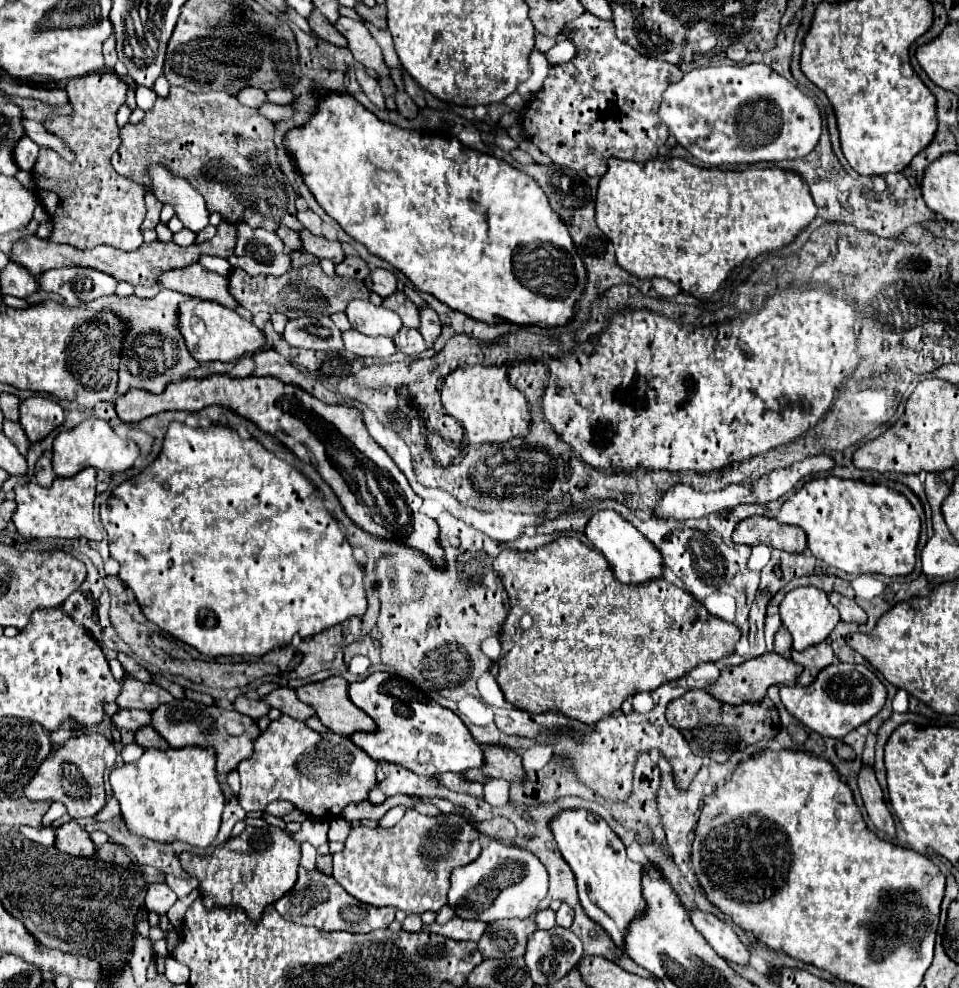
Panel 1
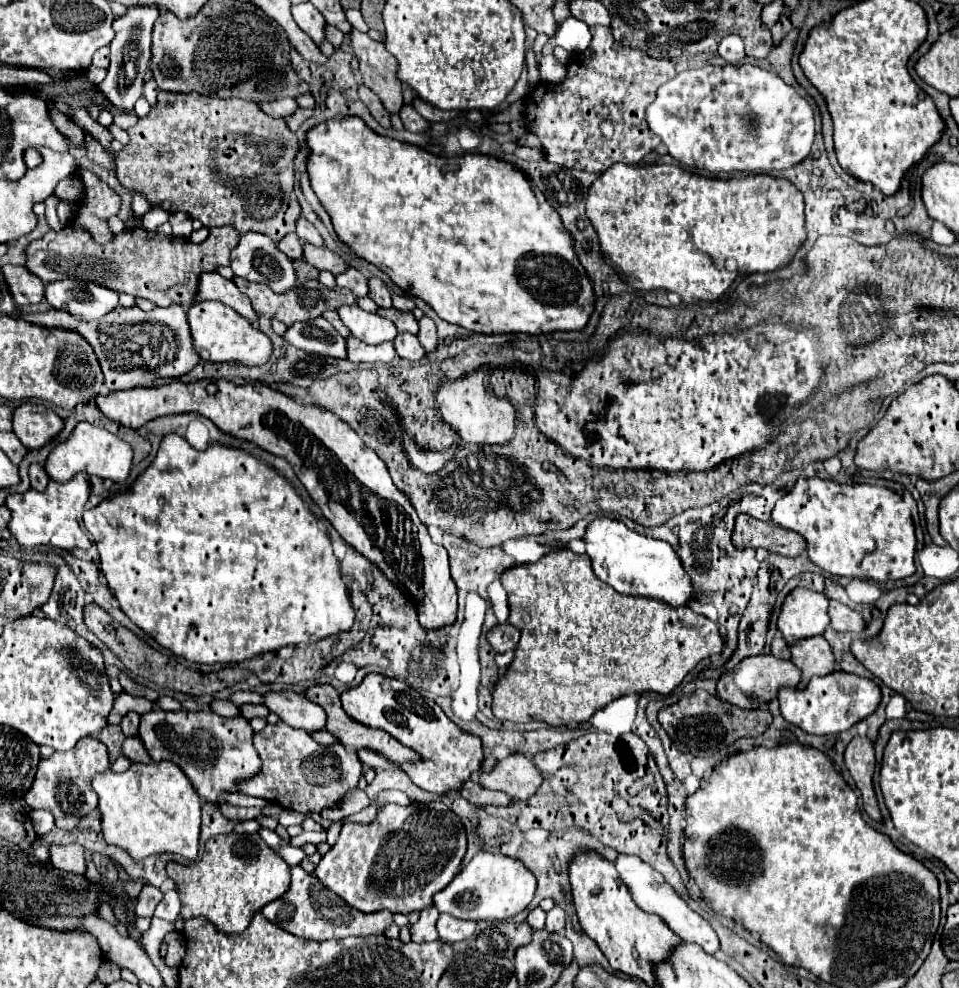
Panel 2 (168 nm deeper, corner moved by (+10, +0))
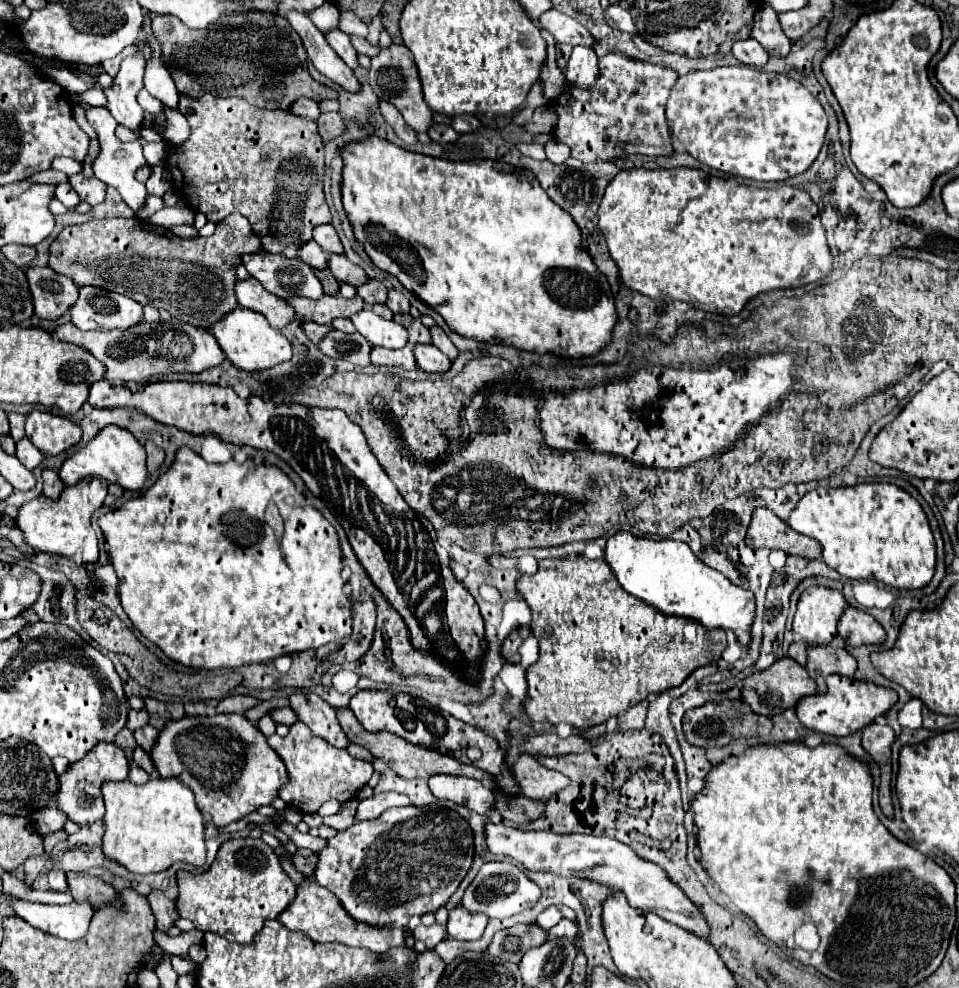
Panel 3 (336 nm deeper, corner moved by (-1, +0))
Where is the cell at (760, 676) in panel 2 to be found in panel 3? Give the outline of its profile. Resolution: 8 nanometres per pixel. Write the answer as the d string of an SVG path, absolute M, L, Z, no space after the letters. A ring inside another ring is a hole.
M782 657L778 659L770 669L752 673L750 677L746 677L742 681L742 699L744 703L748 703L752 707L754 713L764 715L764 717L774 717L784 713L790 707L796 707L796 703L802 697L808 695L816 695L816 685L814 681L808 677L806 669L802 665L798 665L794 659L790 657Z

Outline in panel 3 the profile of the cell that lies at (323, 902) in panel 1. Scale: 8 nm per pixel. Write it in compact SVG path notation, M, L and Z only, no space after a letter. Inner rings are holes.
M304 881L296 893L296 899L282 911L278 921L290 929L304 931L312 941L318 943L344 943L354 947L364 947L372 951L374 955L384 955L392 947L404 947L404 929L370 929L370 925L358 925L348 913L344 913L342 905L338 905L338 899L320 885L314 885L310 881Z

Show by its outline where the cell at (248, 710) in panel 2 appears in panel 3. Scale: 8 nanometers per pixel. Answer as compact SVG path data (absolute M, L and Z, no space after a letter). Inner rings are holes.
M284 707L284 709L276 709L270 713L270 717L276 721L276 723L284 723L284 725L294 725L298 721L298 715L290 709L290 707Z

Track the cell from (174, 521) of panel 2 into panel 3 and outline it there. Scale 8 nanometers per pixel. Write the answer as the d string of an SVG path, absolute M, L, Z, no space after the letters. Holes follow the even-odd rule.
M182 447L176 453L176 459L172 463L172 467L138 499L130 499L128 503L124 503L120 509L110 511L106 515L102 515L98 519L100 529L110 545L110 561L112 567L118 575L118 595L120 595L120 603L122 609L126 611L128 619L132 621L132 625L154 645L158 645L162 649L162 653L182 665L188 667L200 667L200 669L222 669L222 667L242 667L242 665L250 665L250 663L264 663L264 661L274 661L276 657L282 655L294 655L300 651L308 651L308 649L318 649L330 641L336 639L344 639L352 633L352 613L350 613L350 599L346 593L346 583L340 577L342 571L342 553L340 553L340 545L338 545L338 535L336 529L324 519L324 517L312 517L312 509L308 507L304 495L300 495L294 487L294 483L290 481L290 477L278 469L278 467L266 467L266 465L240 465L236 461L228 461L222 465L210 465L206 463L198 453L194 453L188 447ZM274 501L280 509L280 515L284 519L284 533L278 537L274 533L274 529L270 529L264 521L264 509L268 507L268 503ZM230 515L236 515L236 523L230 523ZM240 517L248 517L246 519L246 527L242 527L244 521L240 521ZM232 529L232 533L230 533Z

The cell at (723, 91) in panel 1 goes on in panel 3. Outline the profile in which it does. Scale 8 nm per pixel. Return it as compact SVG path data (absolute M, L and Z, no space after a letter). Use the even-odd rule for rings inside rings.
M750 65L714 67L706 71L690 71L688 75L678 77L676 85L670 89L666 117L672 135L692 157L712 169L756 181L784 181L804 173L818 157L828 127L826 111L802 83Z

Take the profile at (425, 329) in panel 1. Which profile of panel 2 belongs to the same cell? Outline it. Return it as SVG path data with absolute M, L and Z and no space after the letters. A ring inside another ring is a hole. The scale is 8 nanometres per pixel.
M421 317L419 319L419 343L423 345L423 349L429 353L429 351L435 351L437 347L437 331L435 331L435 323L433 319L429 317Z

